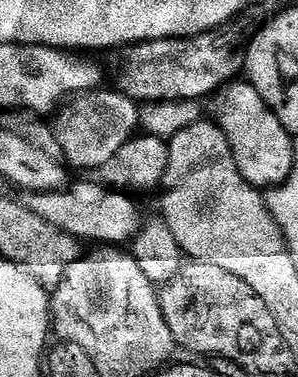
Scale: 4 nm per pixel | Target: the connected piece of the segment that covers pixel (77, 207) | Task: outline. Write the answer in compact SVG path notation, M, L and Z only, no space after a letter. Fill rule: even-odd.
M79 181L76 185L70 185L54 191L32 192L28 196L31 198L26 198L25 204L41 219L53 223L58 229L64 229L76 239L85 237L95 241L91 243L119 247L124 244L122 241L130 242L140 232L135 205L126 192L116 191L102 183L94 185L91 181Z

